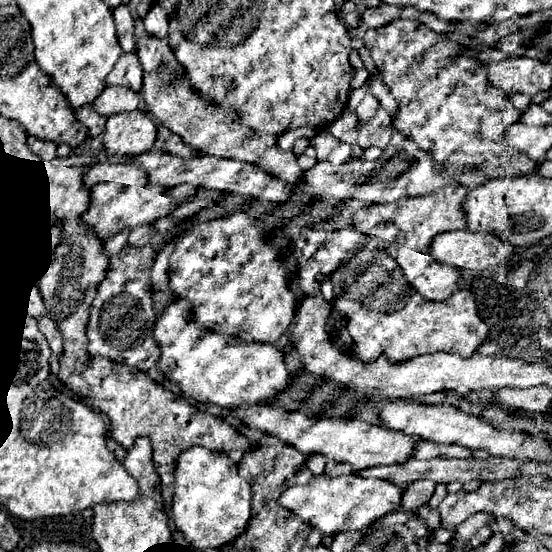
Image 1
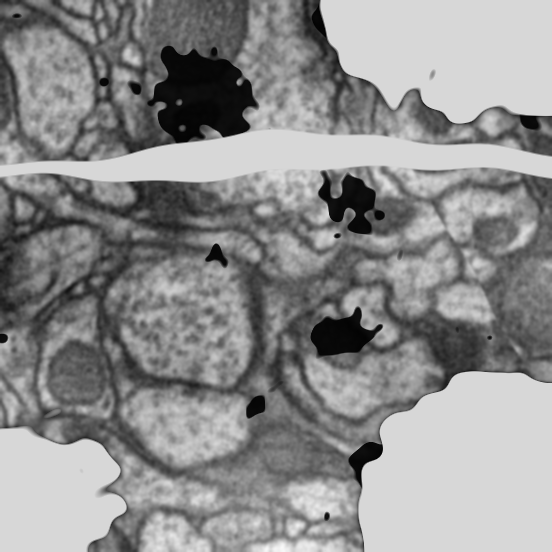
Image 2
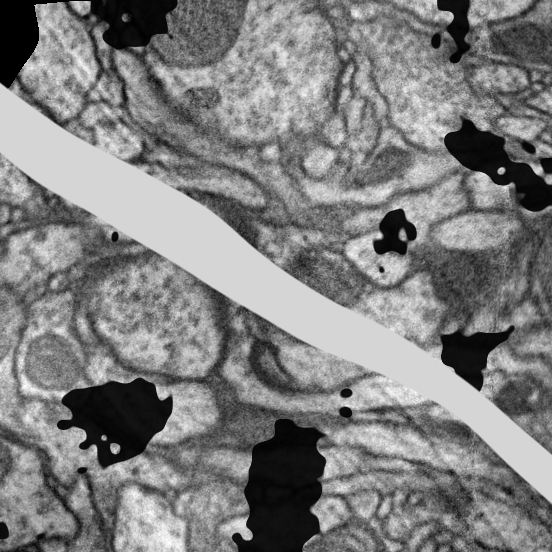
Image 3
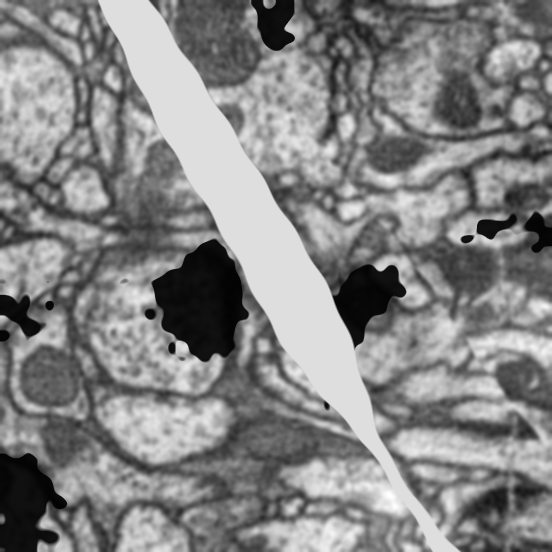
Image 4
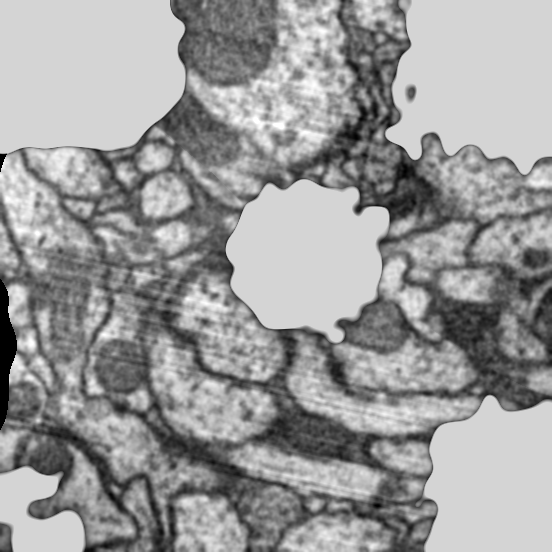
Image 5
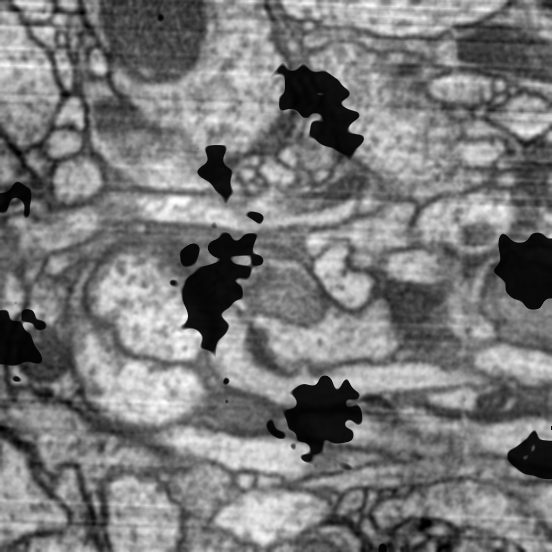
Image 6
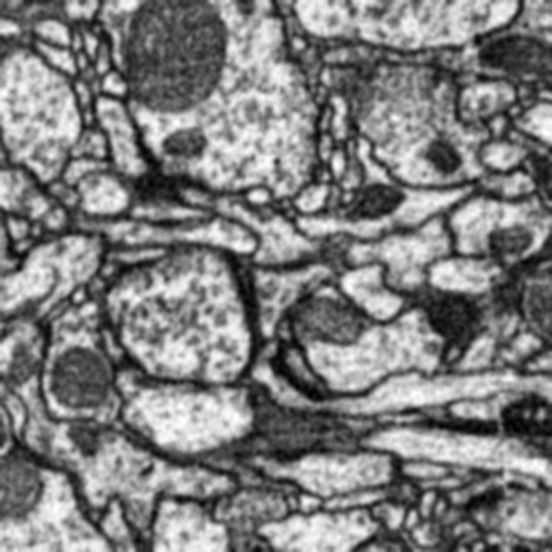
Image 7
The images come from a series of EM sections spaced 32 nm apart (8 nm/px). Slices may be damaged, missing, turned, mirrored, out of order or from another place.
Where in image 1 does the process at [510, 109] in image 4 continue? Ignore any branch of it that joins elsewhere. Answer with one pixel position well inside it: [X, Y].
[534, 142]

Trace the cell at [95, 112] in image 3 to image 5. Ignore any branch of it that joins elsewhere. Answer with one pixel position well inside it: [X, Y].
[156, 158]

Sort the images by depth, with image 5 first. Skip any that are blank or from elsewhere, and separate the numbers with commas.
5, 6, 1, 3, 7, 2, 4

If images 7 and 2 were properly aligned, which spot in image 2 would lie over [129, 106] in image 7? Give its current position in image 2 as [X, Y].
[146, 78]

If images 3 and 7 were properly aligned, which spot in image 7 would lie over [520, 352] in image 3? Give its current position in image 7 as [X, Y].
[524, 372]

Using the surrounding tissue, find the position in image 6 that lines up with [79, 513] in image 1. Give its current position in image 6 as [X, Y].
[13, 548]

